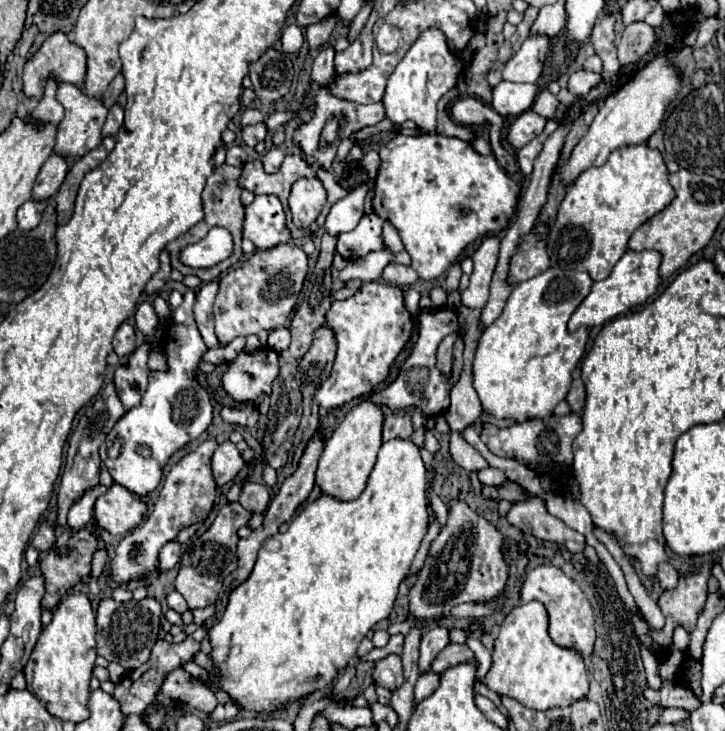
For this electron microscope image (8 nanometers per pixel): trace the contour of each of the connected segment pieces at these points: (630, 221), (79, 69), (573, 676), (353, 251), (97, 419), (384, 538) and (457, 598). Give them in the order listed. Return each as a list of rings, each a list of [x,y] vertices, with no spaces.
[[[644,143],[618,147],[602,167],[582,171],[568,187],[550,225],[546,241],[550,263],[560,269],[586,271],[592,281],[606,279],[616,261],[628,251],[632,233],[674,201],[668,175],[662,153]]]
[[[54,31],[50,37],[44,39],[42,47],[32,55],[32,59],[26,61],[24,65],[24,93],[32,99],[40,99],[40,91],[44,91],[44,83],[48,75],[56,75],[58,83],[76,83],[76,87],[84,85],[84,75],[86,75],[86,53],[80,45],[72,43],[70,37],[62,31]]]
[[[540,601],[514,607],[502,621],[492,651],[492,667],[484,677],[484,685],[498,695],[508,695],[524,707],[546,711],[552,707],[568,707],[588,695],[588,673],[578,651],[558,647],[548,635],[548,613]]]
[[[376,213],[364,215],[352,231],[342,233],[338,239],[338,253],[348,261],[356,261],[378,249],[384,249],[384,243],[382,219]]]
[[[110,383],[100,397],[82,413],[70,443],[68,443],[68,455],[66,455],[66,469],[60,481],[60,491],[58,491],[58,515],[56,515],[56,525],[66,525],[66,513],[68,509],[92,487],[98,485],[98,473],[100,473],[100,457],[98,457],[98,447],[104,443],[108,431],[116,425],[116,421],[124,415],[124,407],[114,393],[114,385]]]
[[[392,439],[392,441],[388,441],[380,447],[378,461],[372,469],[368,485],[358,499],[344,503],[344,501],[338,501],[330,495],[320,495],[314,503],[306,505],[306,509],[290,523],[286,533],[278,533],[278,535],[266,539],[262,549],[258,551],[258,561],[254,565],[250,577],[244,583],[240,583],[236,589],[232,589],[222,619],[208,631],[208,639],[210,639],[210,645],[212,645],[212,651],[208,653],[208,657],[212,661],[212,669],[208,671],[208,681],[218,685],[218,689],[222,689],[234,701],[236,707],[246,709],[246,711],[256,711],[256,713],[272,713],[272,711],[284,709],[286,703],[306,699],[310,693],[328,687],[334,681],[334,677],[338,675],[338,671],[344,669],[348,665],[348,661],[356,655],[356,647],[366,637],[366,633],[378,621],[386,619],[392,611],[394,599],[398,595],[398,587],[404,581],[404,577],[410,573],[412,559],[414,559],[414,555],[416,555],[416,551],[418,551],[418,547],[420,547],[420,543],[422,543],[422,539],[428,531],[426,489],[428,489],[426,467],[422,463],[418,447],[412,441]]]
[[[452,501],[448,523],[430,545],[420,577],[410,589],[410,613],[418,619],[440,617],[454,605],[488,601],[498,595],[508,579],[508,563],[504,561],[502,545],[504,535],[494,525],[478,517],[466,503]]]

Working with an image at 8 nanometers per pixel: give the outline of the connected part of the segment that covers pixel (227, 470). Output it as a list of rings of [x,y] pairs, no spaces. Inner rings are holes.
[[[224,441],[212,455],[212,471],[216,483],[222,487],[230,483],[238,471],[244,467],[244,459],[232,441]]]

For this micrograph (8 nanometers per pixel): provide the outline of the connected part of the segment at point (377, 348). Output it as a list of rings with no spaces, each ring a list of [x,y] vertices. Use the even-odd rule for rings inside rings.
[[[378,281],[364,283],[358,293],[346,301],[334,301],[328,313],[328,327],[334,331],[336,357],[330,377],[316,393],[316,401],[334,409],[360,395],[370,393],[378,383],[388,377],[390,365],[408,343],[412,335],[412,317],[404,307],[402,289]]]

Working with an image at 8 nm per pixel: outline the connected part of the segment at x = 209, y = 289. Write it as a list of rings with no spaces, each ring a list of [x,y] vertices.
[[[204,283],[200,291],[196,293],[196,303],[194,303],[194,319],[198,323],[198,331],[206,343],[206,347],[218,347],[218,339],[214,335],[214,315],[212,315],[212,305],[214,297],[218,291],[218,283]]]

